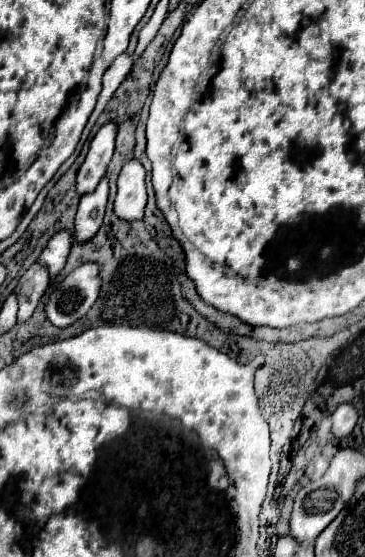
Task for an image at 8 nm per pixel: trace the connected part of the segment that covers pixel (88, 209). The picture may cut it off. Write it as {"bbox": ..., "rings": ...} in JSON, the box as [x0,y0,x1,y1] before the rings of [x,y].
{"bbox":[73,178,109,244],"rings":[[[103,178],[93,194],[85,194],[81,198],[81,204],[79,204],[79,210],[75,216],[73,242],[85,244],[97,234],[97,230],[101,228],[101,222],[103,222],[107,194],[109,194],[109,184],[107,184],[107,178]]]}

